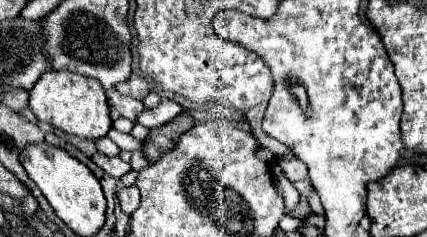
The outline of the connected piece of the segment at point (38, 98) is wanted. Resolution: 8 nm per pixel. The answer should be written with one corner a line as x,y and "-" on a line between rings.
69,71
43,73
29,91
29,107
39,121
45,121
55,129
65,131
67,135
81,139
101,139
113,127
109,117
109,99
101,83

